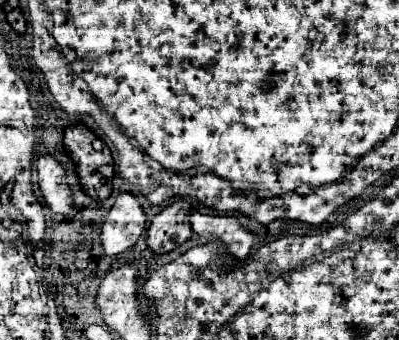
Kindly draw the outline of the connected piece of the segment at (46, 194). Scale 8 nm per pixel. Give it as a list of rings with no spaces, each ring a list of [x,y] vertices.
[[[51,155],[37,159],[37,185],[45,205],[51,207],[53,213],[69,213],[73,209],[71,191],[65,183],[65,169]]]

